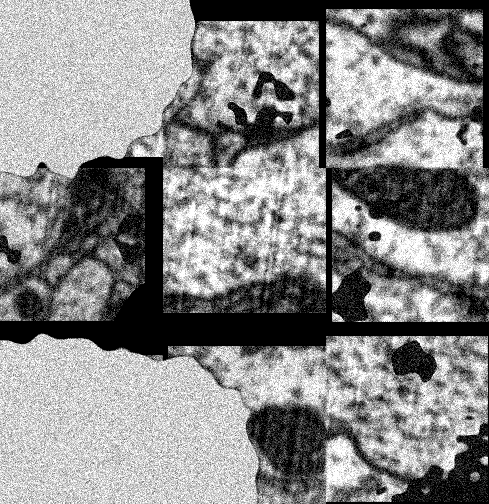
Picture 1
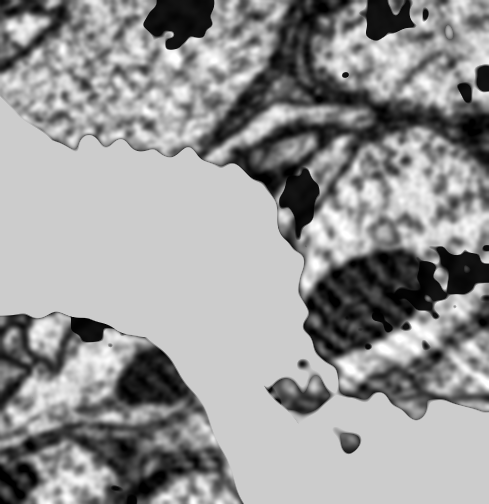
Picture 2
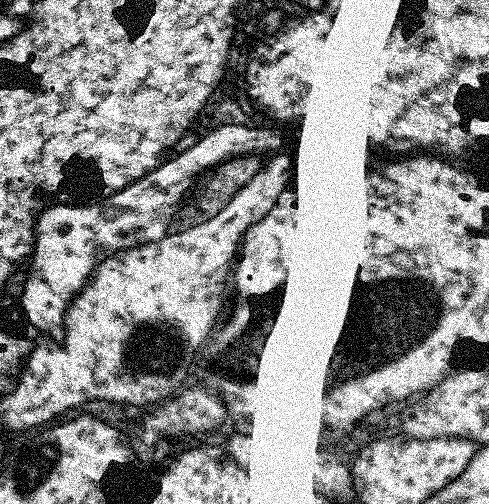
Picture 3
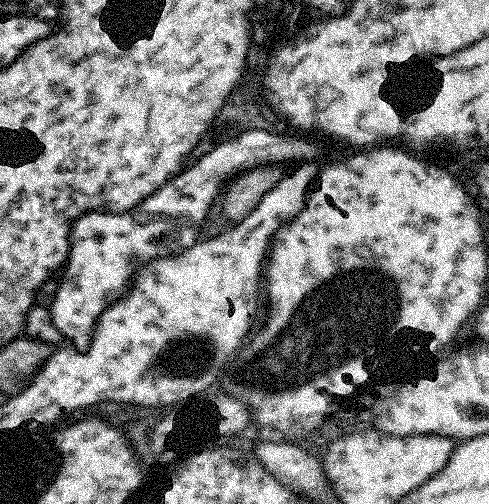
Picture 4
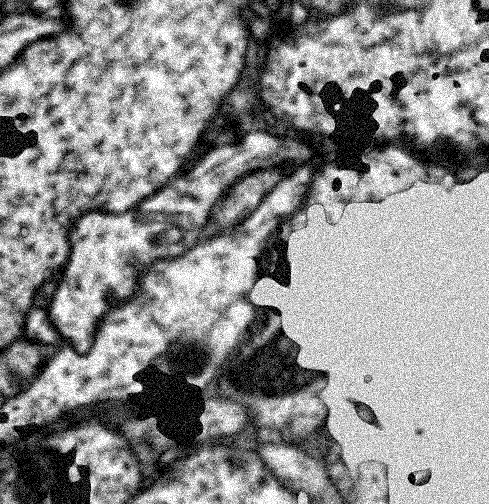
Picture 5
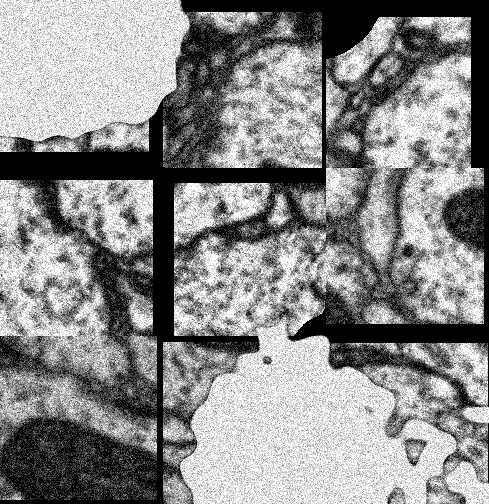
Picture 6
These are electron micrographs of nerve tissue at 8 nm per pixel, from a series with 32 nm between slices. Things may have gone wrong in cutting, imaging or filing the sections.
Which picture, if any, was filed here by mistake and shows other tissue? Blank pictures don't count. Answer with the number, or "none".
none

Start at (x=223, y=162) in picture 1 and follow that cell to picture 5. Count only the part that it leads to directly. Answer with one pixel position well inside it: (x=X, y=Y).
(x=38, y=328)

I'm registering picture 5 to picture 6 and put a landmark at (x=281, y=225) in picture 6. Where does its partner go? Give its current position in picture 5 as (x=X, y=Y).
(x=28, y=321)

